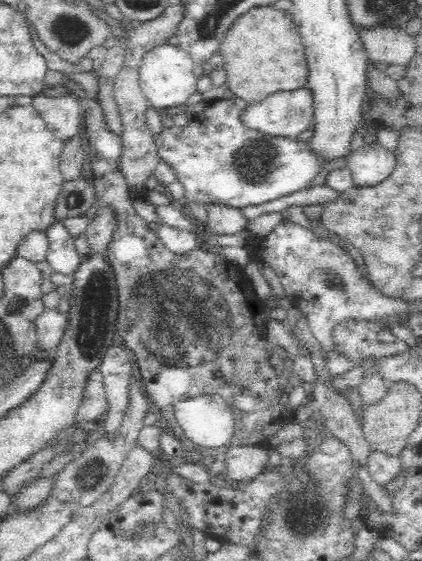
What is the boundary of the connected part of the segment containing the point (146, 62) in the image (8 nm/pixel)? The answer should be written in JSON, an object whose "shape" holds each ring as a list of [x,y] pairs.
{"shape":[[[175,41],[167,42],[147,51],[139,63],[139,86],[148,105],[156,110],[183,107],[188,97],[198,91],[193,74],[192,58]]]}

